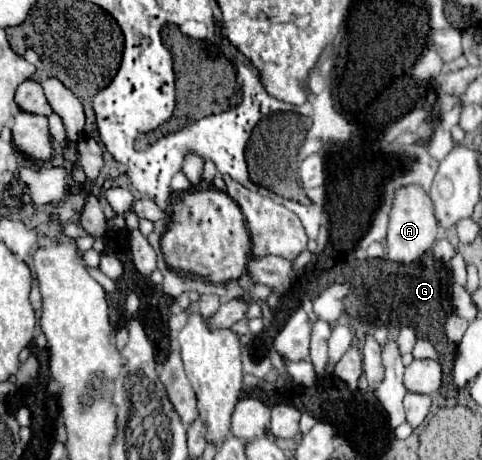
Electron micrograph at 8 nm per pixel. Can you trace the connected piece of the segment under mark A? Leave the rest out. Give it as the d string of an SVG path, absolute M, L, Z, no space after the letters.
M417 186L401 188L393 200L389 234L387 234L387 258L399 264L411 264L433 246L435 234L437 234L437 218L429 196Z

